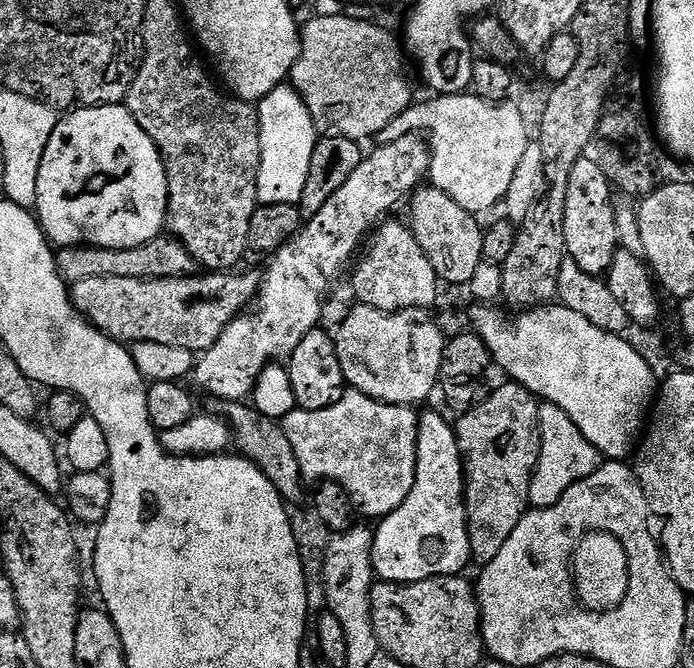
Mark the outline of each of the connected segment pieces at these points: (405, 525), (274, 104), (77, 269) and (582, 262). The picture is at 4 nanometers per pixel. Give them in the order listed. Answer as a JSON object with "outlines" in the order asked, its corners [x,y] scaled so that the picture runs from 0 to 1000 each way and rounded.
{"outlines":[[[[607,615],[604,618],[602,656],[599,657],[599,720],[585,746],[585,751],[579,751],[579,757],[573,757],[573,763],[568,763],[561,772],[552,774],[543,784],[548,786],[540,786],[536,804],[536,849],[540,861],[549,870],[561,874],[602,873],[627,862],[654,862],[667,858],[670,855],[667,850],[677,844],[680,825],[677,823],[677,799],[674,798],[674,763],[669,757],[669,690],[663,686],[663,669],[657,660],[657,642],[648,633],[648,629],[646,635],[643,624],[633,623],[628,617]]],[[[414,124],[403,126],[383,147],[372,151],[375,171],[375,253],[369,298],[375,305],[431,307],[435,283],[441,280],[441,260],[447,260],[447,237],[458,199],[455,186],[447,177],[441,153]]],[[[232,350],[197,371],[92,368],[81,377],[81,397],[88,413],[99,422],[143,413],[232,419],[252,413],[275,413],[285,401],[285,392],[277,385],[274,374],[268,374],[268,368],[262,368],[262,362],[246,350]]],[[[839,237],[827,243],[827,254],[821,254],[821,278],[816,278],[816,332],[813,334],[813,370],[817,382],[844,410],[869,415],[876,400],[885,392],[890,367],[893,365],[893,346],[888,337],[888,305],[882,299],[882,275],[870,259],[870,251],[859,240]]]]}

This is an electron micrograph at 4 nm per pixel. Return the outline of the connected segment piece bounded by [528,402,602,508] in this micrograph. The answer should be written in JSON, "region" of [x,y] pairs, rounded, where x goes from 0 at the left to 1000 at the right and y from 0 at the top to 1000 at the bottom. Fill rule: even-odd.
{"region":[[[778,605],[778,684],[772,707],[764,722],[761,751],[767,760],[791,760],[804,753],[810,740],[839,716],[850,716],[867,693],[865,675],[827,638],[827,632],[804,608]]]}

